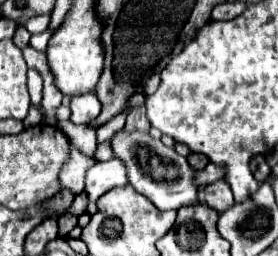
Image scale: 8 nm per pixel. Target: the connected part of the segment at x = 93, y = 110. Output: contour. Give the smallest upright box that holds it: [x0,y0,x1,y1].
[70,92,102,124]

